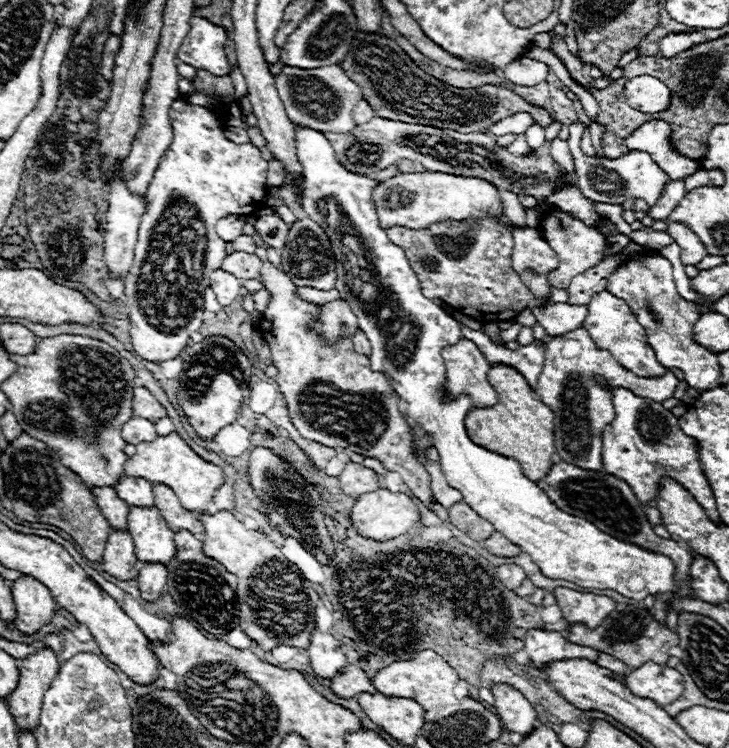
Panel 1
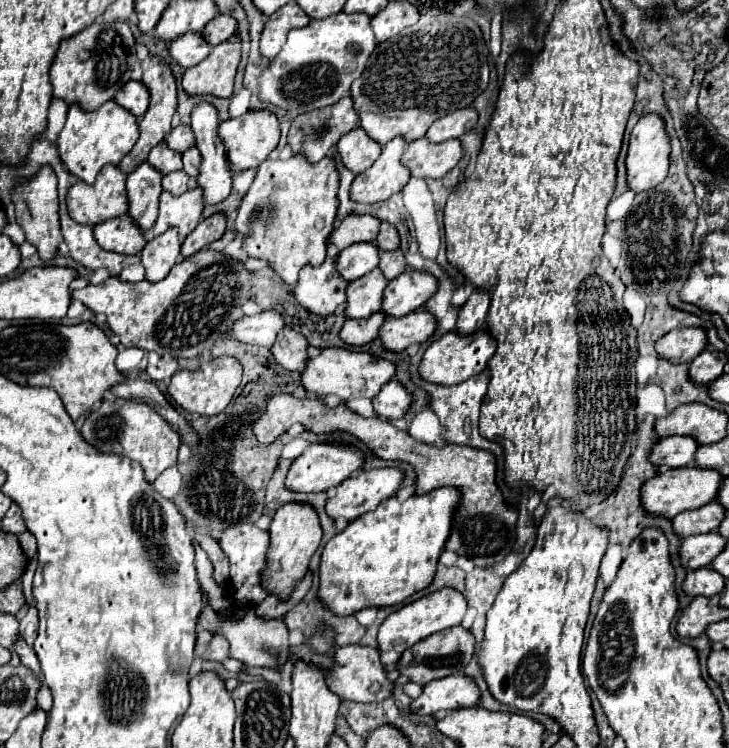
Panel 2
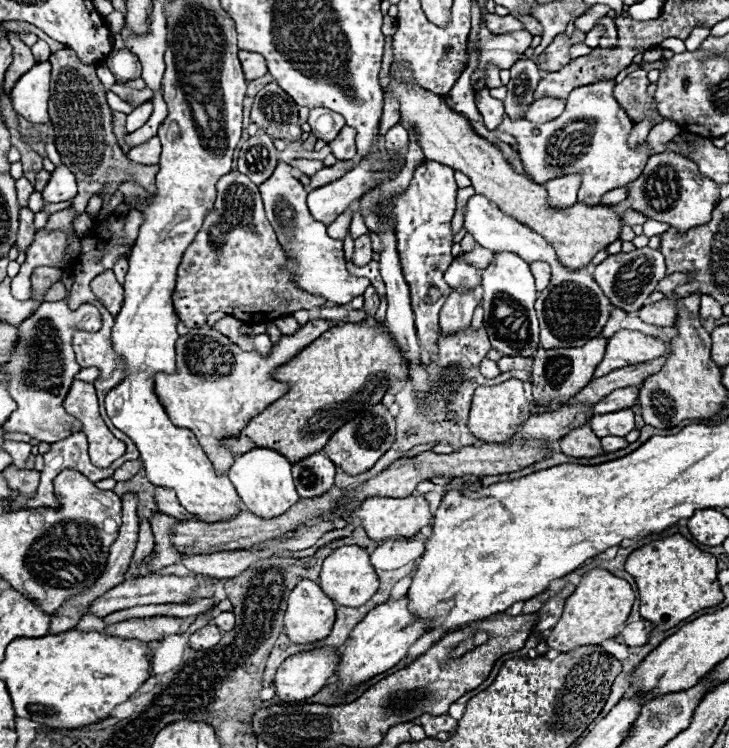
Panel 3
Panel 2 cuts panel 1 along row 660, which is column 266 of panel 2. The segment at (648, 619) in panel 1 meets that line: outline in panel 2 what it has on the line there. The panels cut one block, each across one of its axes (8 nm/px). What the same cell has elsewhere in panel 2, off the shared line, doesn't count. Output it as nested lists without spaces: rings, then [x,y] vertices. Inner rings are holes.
[[[204,606],[200,616],[198,616],[198,626],[204,630],[220,630],[220,634],[230,642],[230,658],[236,658],[240,662],[244,662],[246,666],[266,666],[266,668],[274,668],[274,662],[270,662],[270,654],[266,654],[266,648],[274,648],[274,650],[286,650],[288,646],[288,628],[282,620],[262,620],[254,614],[254,606],[240,606],[240,610],[246,612],[246,616],[242,620],[220,620],[218,614],[210,608]]]

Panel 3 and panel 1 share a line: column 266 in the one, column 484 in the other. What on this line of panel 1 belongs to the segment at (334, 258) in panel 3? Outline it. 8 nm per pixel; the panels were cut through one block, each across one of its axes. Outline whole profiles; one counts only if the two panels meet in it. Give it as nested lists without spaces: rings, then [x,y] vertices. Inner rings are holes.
[[[420,172],[420,174],[398,174],[382,182],[374,190],[374,206],[384,228],[402,224],[404,228],[420,230],[444,220],[468,220],[468,218],[504,218],[498,188],[482,178],[454,176],[446,172]]]

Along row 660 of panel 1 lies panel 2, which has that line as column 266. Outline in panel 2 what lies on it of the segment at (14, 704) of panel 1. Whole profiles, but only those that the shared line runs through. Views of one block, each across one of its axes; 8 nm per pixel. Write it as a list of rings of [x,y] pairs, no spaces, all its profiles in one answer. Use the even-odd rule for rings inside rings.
[[[288,2],[278,12],[266,16],[264,22],[266,24],[264,24],[262,38],[260,38],[260,54],[266,58],[274,58],[278,54],[278,50],[284,46],[288,32],[292,28],[308,26],[310,18],[306,18],[306,14],[302,14],[302,10],[298,8],[296,2]]]

